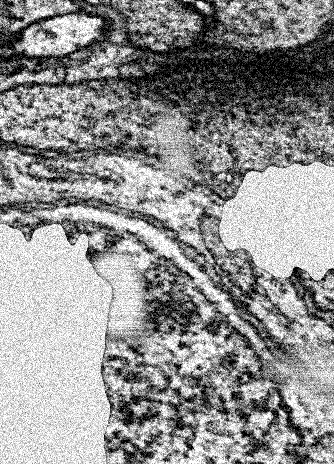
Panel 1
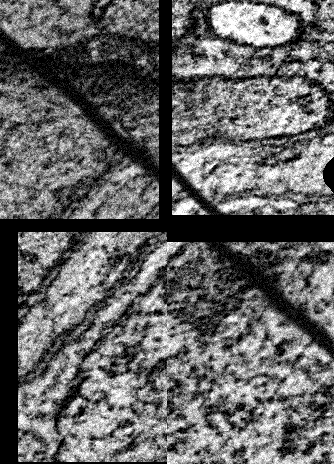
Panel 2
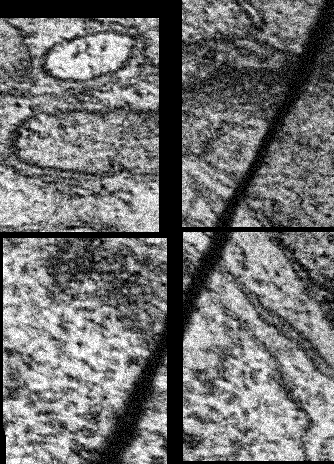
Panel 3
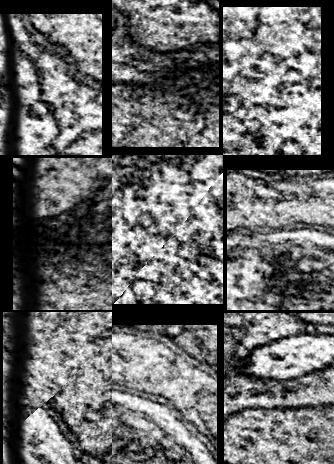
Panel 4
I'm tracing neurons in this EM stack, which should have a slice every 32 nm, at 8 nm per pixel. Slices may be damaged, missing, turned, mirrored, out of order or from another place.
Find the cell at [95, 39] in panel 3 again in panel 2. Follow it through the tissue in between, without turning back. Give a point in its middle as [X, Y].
[265, 27]

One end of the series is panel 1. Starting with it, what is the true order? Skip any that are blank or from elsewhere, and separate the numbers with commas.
1, 4, 2, 3

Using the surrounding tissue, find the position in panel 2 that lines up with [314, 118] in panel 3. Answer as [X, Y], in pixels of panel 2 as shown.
[19, 106]

